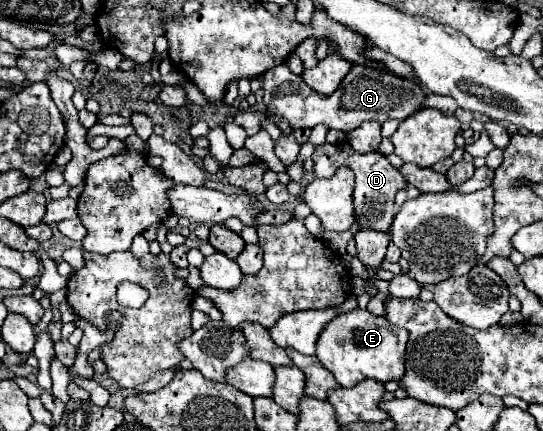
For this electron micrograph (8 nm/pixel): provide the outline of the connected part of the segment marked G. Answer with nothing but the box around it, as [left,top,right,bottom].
[262,62,426,166]

